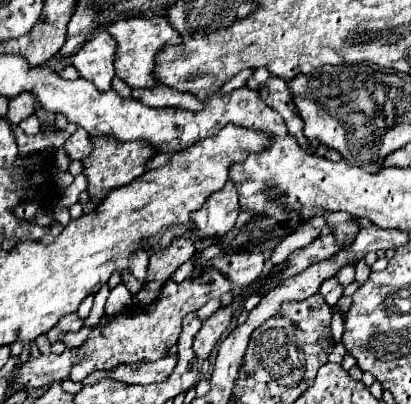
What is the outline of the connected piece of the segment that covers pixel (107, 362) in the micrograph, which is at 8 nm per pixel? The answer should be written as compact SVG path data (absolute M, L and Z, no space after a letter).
M204 271L198 277L188 277L182 283L174 283L168 281L162 287L162 293L158 295L158 299L146 307L140 307L136 311L130 313L120 313L114 315L106 325L96 327L86 343L80 347L74 363L72 363L72 371L70 371L70 379L72 381L82 381L86 379L92 371L98 369L114 369L118 365L132 365L136 367L142 361L156 361L168 355L170 347L178 343L178 335L182 331L182 319L192 313L198 311L206 301L214 299L214 297L222 297L226 291L232 289L232 283L228 277L224 277L220 271Z

